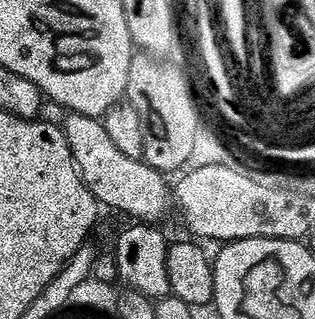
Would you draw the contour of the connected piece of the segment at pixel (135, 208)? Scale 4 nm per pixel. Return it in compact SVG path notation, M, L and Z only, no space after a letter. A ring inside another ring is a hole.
M72 114L63 121L65 136L76 159L80 177L96 196L101 205L109 204L112 208L121 208L132 215L136 222L160 222L170 208L170 184L167 184L165 173L151 168L143 159L135 160L127 156L110 140L106 134L103 119L95 116Z

